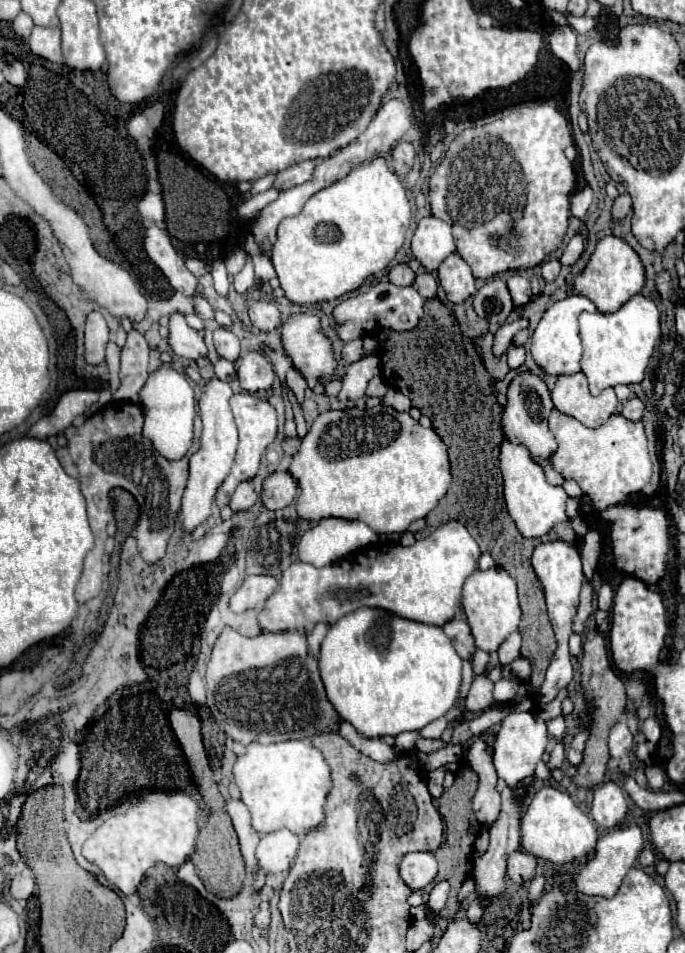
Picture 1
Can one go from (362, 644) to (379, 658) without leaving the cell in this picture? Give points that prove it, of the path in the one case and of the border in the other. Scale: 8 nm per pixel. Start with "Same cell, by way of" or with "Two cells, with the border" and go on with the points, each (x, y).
Same cell, by way of (364, 659)

